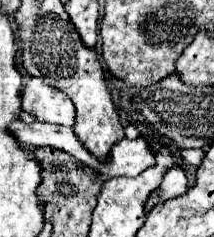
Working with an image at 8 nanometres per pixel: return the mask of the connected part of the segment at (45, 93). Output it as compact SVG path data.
M31 77L29 83L21 91L21 107L29 115L33 115L37 121L43 123L55 123L73 127L75 125L75 107L63 91L49 87L43 79Z

